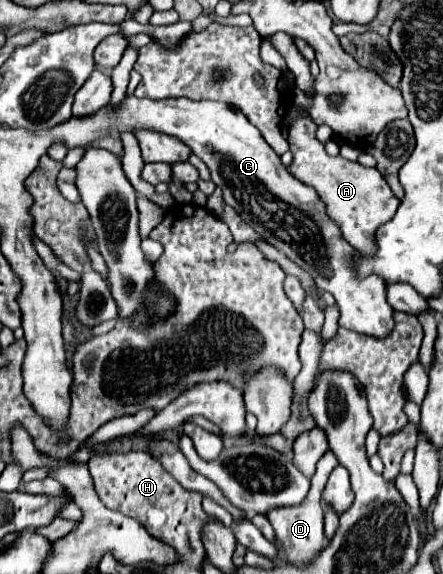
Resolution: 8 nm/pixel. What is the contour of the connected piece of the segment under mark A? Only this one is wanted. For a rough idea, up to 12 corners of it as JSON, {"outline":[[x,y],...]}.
{"outline":[[312,118],[290,126],[290,174],[316,188],[362,254],[400,200],[378,168],[332,158]]}

